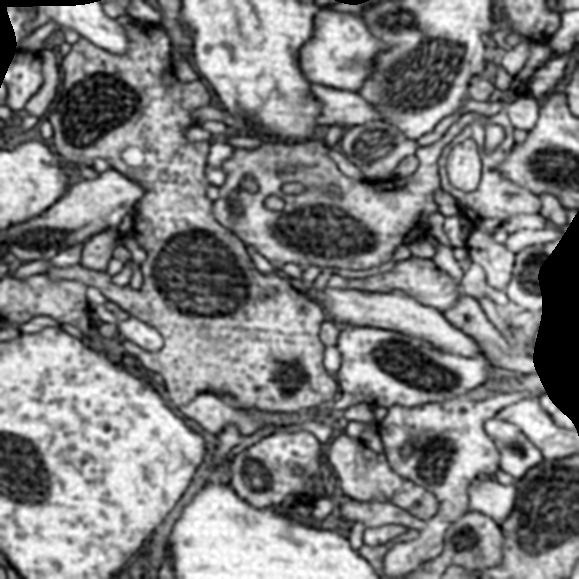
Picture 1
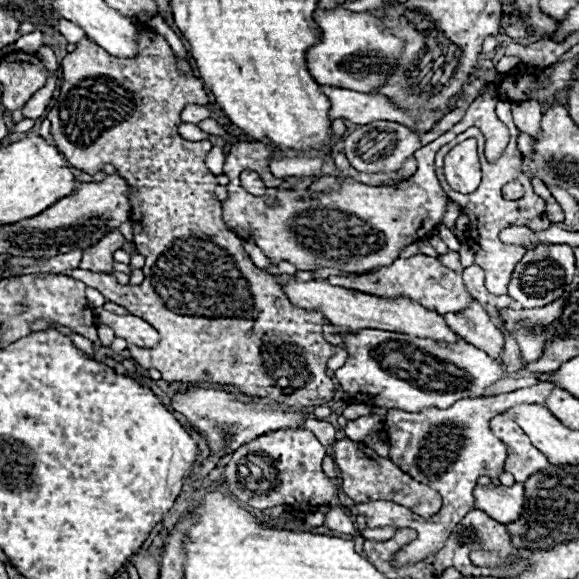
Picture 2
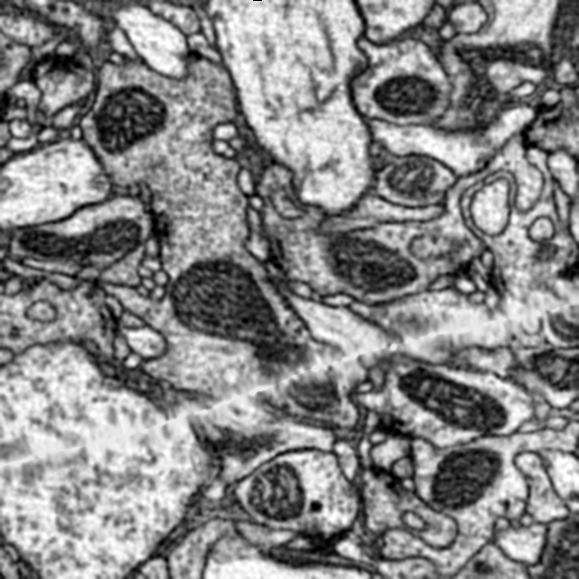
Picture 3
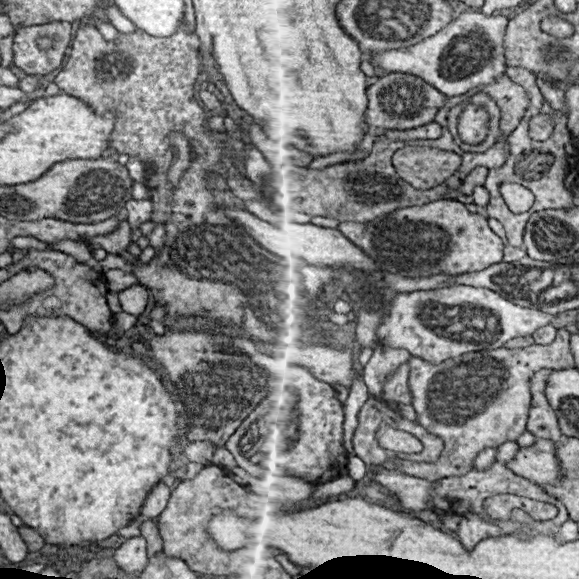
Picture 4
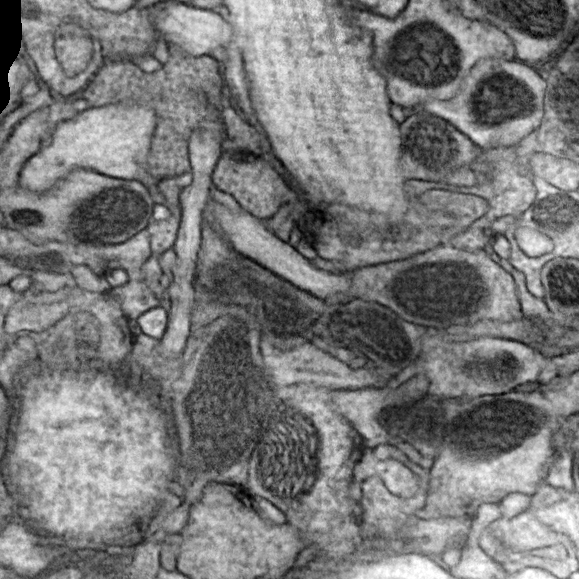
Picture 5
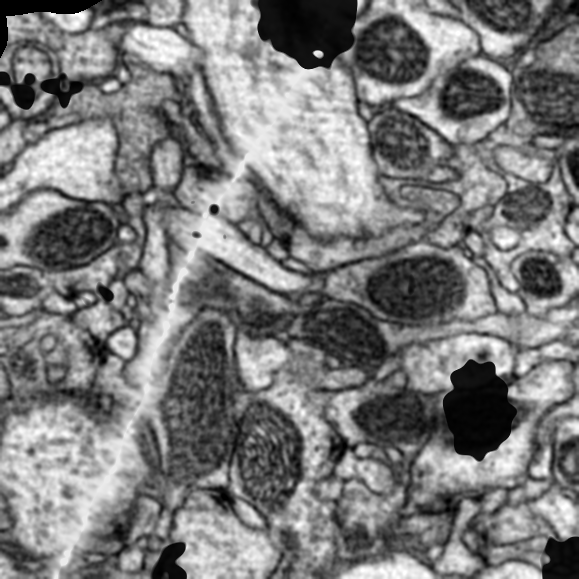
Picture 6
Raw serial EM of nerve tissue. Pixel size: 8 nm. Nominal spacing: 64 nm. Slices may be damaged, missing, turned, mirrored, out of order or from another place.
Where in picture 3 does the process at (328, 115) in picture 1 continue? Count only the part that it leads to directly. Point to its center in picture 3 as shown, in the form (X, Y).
(466, 151)

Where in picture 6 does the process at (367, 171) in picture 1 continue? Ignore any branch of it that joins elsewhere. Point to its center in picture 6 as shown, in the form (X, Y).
(404, 148)

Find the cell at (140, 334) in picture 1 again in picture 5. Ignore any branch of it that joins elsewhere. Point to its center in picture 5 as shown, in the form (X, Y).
(154, 323)

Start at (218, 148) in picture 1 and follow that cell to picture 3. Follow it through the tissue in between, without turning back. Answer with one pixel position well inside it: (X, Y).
(245, 179)

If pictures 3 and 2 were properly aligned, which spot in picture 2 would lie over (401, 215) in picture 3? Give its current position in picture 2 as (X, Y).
(373, 183)

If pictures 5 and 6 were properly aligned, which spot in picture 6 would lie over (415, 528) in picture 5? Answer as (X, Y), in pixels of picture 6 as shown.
(397, 526)

